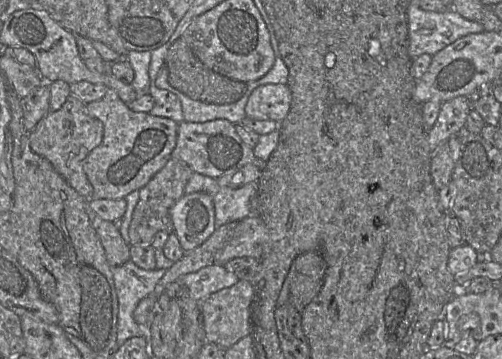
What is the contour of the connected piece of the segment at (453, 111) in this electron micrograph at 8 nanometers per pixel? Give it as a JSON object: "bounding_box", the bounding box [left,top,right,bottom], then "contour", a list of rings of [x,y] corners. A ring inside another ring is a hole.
{"bounding_box":[427,96,472,152],"contour":[[[458,96],[442,102],[437,120],[427,134],[432,152],[465,129],[466,119],[471,109],[472,97],[469,96]]]}

